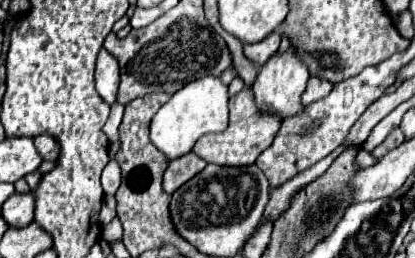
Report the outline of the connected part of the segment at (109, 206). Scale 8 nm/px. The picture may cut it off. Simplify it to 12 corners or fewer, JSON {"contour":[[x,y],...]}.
{"contour":[[114,196],[103,200],[98,217],[108,224],[117,215]]}

